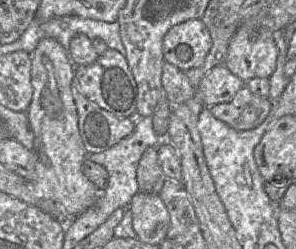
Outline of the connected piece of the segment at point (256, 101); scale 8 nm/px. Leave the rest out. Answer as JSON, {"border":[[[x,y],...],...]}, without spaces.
{"border":[[[244,85],[232,100],[215,104],[210,111],[233,129],[246,131],[259,126],[269,115],[272,105],[269,97],[257,96]]]}

